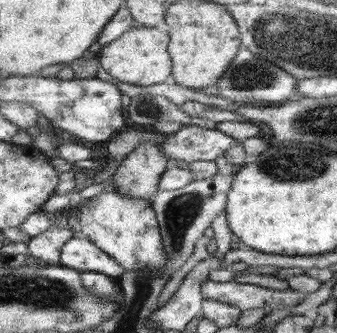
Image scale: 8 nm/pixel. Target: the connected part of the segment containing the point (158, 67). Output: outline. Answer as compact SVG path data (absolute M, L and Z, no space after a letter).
M140 26L122 34L120 39L97 48L97 56L101 67L118 82L132 85L156 85L166 83L166 79L173 75L173 61L168 49L171 40L166 27Z

